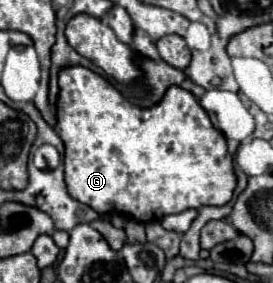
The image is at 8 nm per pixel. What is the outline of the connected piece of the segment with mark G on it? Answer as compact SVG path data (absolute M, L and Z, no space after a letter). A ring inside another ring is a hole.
M82 66L62 70L58 84L58 134L66 146L66 184L74 200L100 214L124 214L140 222L160 220L188 208L202 208L208 204L224 206L230 202L236 188L236 176L232 156L226 150L226 138L212 126L206 110L202 110L200 102L190 92L172 86L158 106L140 110L124 100L108 80Z

